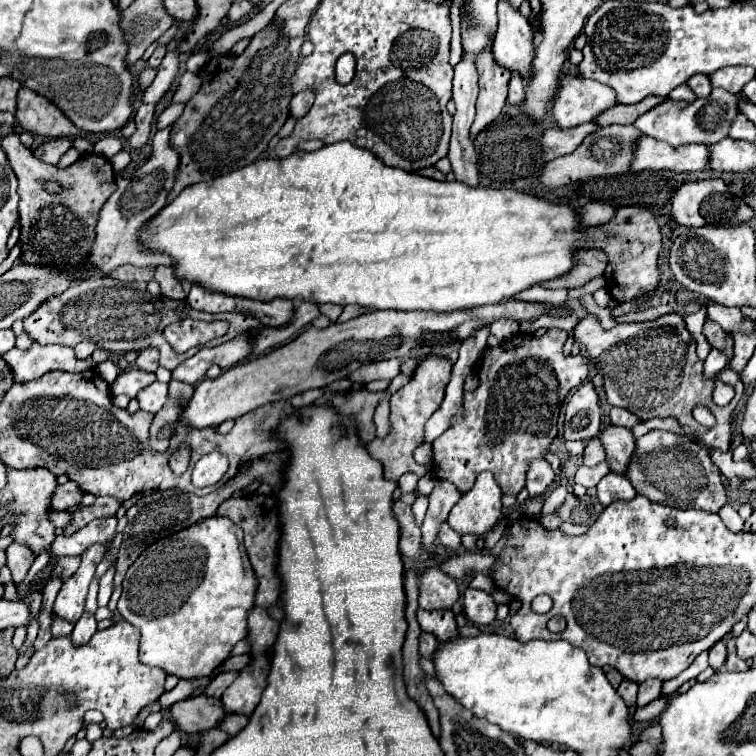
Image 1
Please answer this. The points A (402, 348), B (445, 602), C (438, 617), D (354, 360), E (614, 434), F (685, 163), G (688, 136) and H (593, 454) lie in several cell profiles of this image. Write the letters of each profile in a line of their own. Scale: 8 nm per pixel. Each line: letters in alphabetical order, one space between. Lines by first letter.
A D
B
C
E
F
G
H

